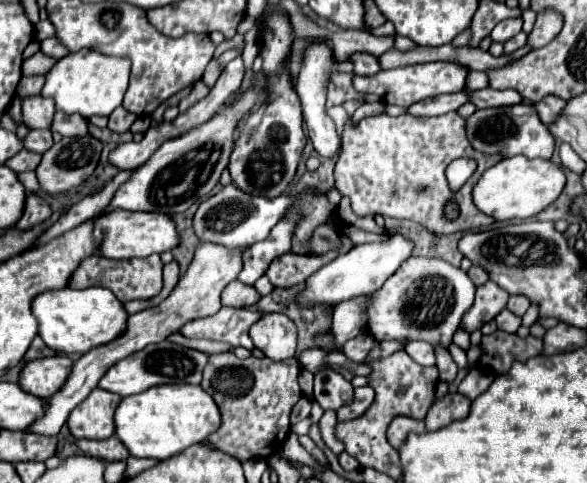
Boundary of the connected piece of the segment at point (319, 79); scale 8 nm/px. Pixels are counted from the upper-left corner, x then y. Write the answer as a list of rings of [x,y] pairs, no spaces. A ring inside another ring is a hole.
[[[313,43],[305,49],[301,75],[299,75],[299,83],[297,83],[297,95],[299,95],[301,105],[303,105],[303,117],[305,117],[305,123],[307,123],[307,129],[309,129],[309,139],[311,139],[315,151],[321,157],[327,157],[327,159],[339,155],[339,151],[341,151],[341,139],[335,131],[335,125],[333,125],[331,117],[325,113],[327,79],[329,79],[329,73],[333,73],[333,71],[353,71],[353,63],[349,63],[349,61],[335,63],[327,43]]]

